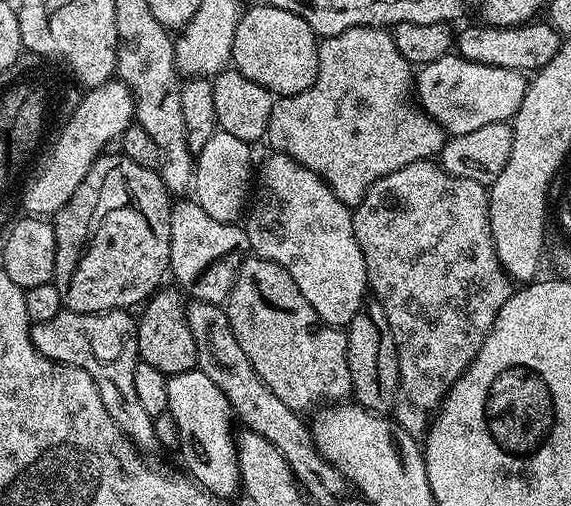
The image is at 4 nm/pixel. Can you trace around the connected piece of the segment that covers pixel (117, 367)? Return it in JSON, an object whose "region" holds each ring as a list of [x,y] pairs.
{"region":[[[113,309],[112,311],[104,311],[103,313],[71,313],[63,311],[60,315],[56,315],[56,319],[48,319],[41,323],[35,324],[32,329],[34,345],[44,356],[50,361],[59,361],[65,365],[75,365],[84,371],[88,371],[88,375],[92,375],[92,379],[96,383],[96,387],[100,391],[100,399],[104,403],[104,407],[108,411],[108,415],[112,415],[112,419],[122,428],[124,435],[129,441],[134,442],[139,450],[155,448],[158,445],[156,431],[154,430],[154,418],[144,411],[144,407],[140,405],[140,399],[136,395],[136,383],[133,382],[134,369],[140,362],[138,356],[138,326],[135,318],[125,309]]]}

